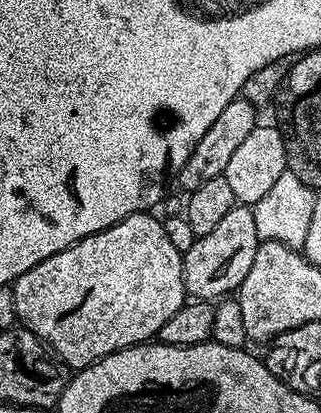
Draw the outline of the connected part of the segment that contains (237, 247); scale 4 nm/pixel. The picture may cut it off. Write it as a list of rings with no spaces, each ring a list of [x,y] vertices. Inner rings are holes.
[[[234,205],[231,213],[211,229],[211,233],[198,235],[196,241],[183,253],[183,285],[185,294],[193,301],[217,301],[229,297],[240,287],[243,277],[251,270],[257,247],[262,243],[255,233],[252,206]]]

